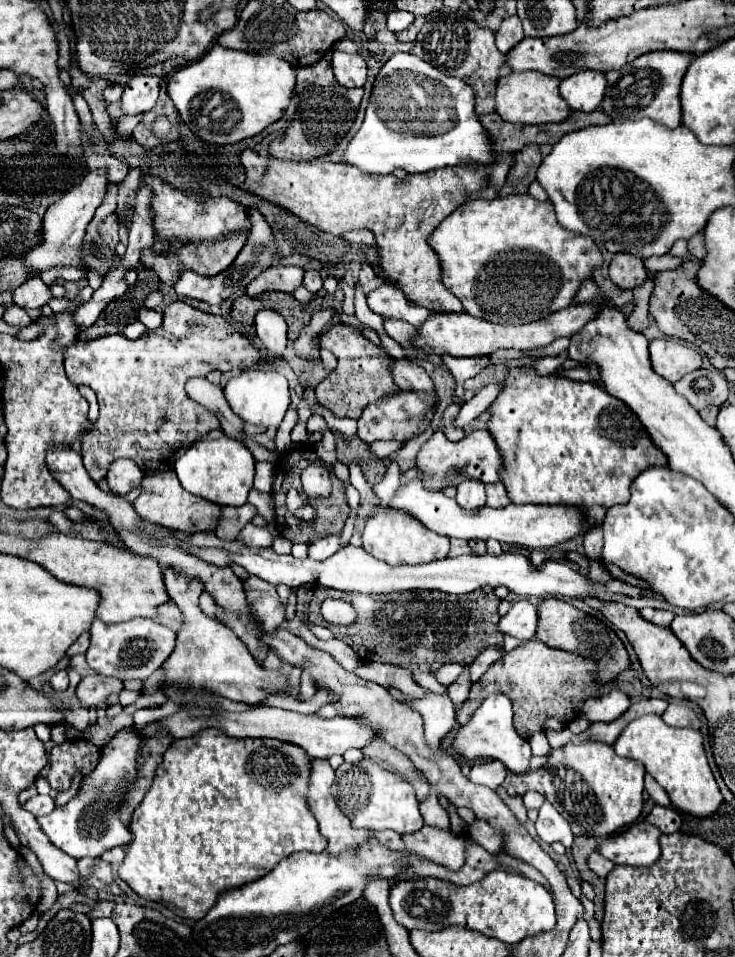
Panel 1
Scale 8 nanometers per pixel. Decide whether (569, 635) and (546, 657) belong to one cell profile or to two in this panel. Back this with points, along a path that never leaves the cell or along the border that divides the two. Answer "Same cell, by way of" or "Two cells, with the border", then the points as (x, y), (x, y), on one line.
Two cells, with the border (535, 639), (544, 642), (546, 646), (550, 645), (550, 648), (579, 654), (584, 658), (591, 658), (595, 662), (597, 683), (605, 685)

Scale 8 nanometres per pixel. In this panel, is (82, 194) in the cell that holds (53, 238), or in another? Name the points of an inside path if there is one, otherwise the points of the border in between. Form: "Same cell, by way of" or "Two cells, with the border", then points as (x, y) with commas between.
Same cell, by way of (69, 216)

